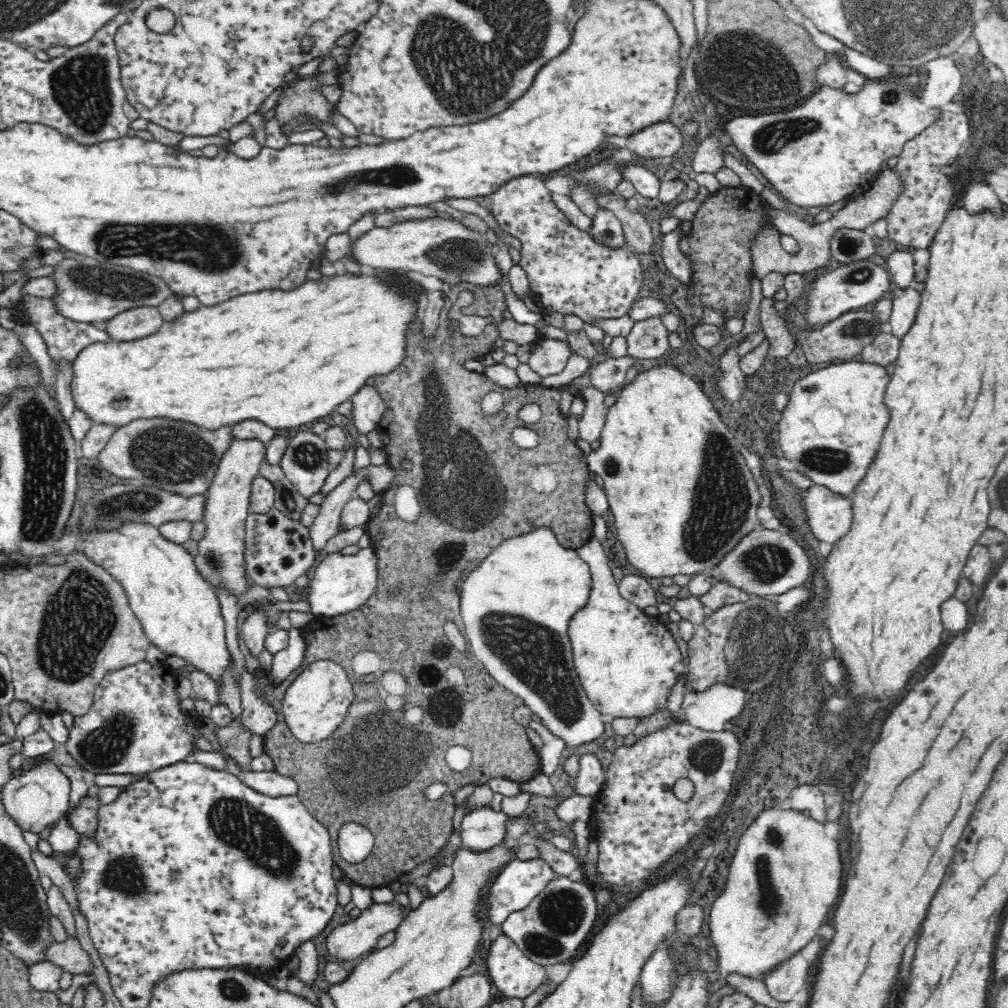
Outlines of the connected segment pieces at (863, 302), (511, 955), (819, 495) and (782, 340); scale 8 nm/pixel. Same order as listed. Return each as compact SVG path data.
M862 259L844 265L836 270L820 272L811 284L808 297L808 314L806 320L814 328L818 325L832 322L844 313L862 310L872 302L883 300L890 292L890 276L888 271L880 266L879 260Z
M500 932L491 943L487 966L493 984L506 997L528 998L546 980L544 967L532 962Z
M815 485L810 492L802 491L802 497L816 538L834 545L851 531L854 524L854 507L850 495Z
M764 297L759 310L762 329L770 342L767 358L777 364L793 352L792 350L797 342L790 334L786 321L777 313L774 304L774 297Z

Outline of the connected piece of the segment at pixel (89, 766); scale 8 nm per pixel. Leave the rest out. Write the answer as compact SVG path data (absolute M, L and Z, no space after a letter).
M148 659L109 670L104 675L95 688L91 710L75 717L66 744L68 752L89 777L98 774L146 776L183 763L194 754L198 730L180 730L200 720L200 715L184 710L184 700L176 692L178 679L176 670L168 663Z

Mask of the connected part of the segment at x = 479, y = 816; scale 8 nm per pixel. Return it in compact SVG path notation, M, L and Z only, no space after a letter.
M482 807L468 813L461 822L462 845L464 848L485 850L500 844L503 822L508 817L503 812L494 812Z

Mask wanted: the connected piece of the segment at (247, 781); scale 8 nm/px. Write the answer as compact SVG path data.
M260 771L246 774L246 776L236 776L246 786L254 788L257 792L268 794L270 796L300 795L300 788L292 778L286 778L278 775L274 771Z

